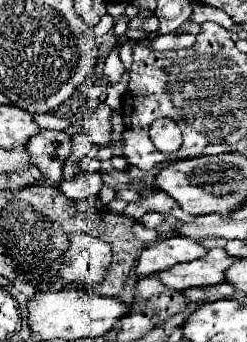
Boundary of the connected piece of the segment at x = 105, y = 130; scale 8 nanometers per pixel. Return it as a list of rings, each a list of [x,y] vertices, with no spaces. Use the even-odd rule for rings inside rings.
[[[100,102],[94,108],[89,107],[85,110],[82,127],[99,147],[105,147],[109,143],[109,133],[111,133],[109,119],[111,119],[111,113],[113,113],[113,109],[103,102]]]

